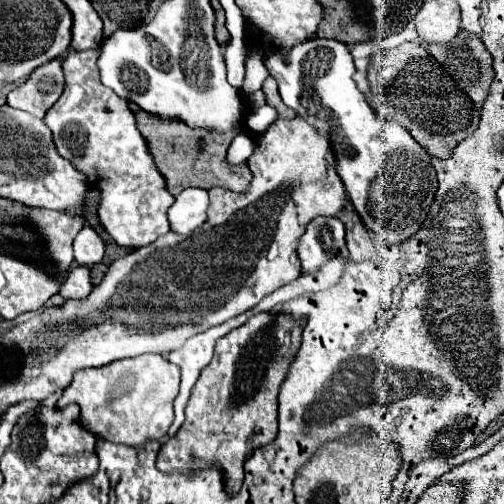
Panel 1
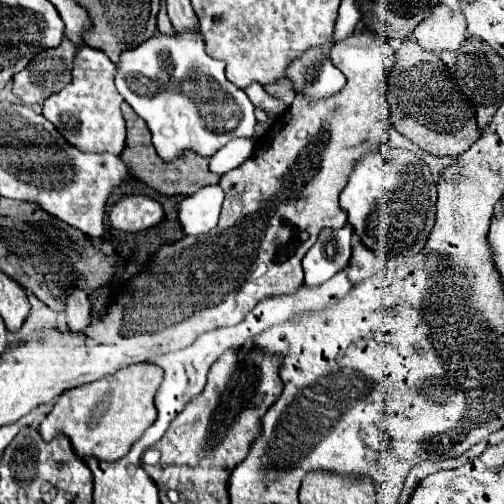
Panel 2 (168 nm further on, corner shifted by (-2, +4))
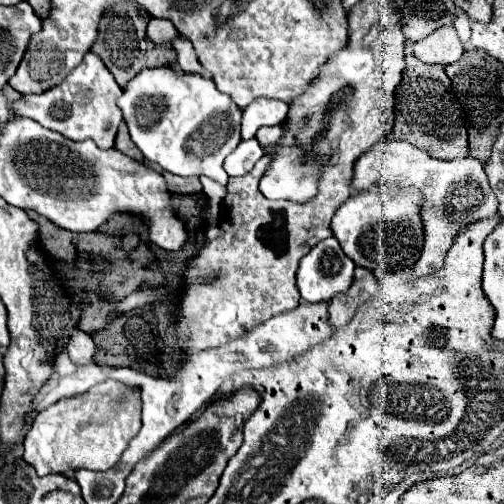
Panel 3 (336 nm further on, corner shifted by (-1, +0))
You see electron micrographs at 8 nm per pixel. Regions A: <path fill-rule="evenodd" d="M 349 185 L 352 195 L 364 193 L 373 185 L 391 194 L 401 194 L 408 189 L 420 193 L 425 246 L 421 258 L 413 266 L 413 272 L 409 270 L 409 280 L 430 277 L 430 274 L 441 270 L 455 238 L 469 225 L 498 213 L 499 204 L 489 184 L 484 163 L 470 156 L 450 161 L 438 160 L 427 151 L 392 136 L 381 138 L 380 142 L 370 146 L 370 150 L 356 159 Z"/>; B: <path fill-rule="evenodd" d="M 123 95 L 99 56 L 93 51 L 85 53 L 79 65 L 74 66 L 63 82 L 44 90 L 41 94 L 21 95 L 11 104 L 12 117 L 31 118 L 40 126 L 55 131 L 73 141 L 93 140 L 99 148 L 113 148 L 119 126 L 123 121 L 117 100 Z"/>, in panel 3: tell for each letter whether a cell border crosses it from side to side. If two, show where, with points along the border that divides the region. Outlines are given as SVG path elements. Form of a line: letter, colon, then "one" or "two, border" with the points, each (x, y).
A: one
B: one

